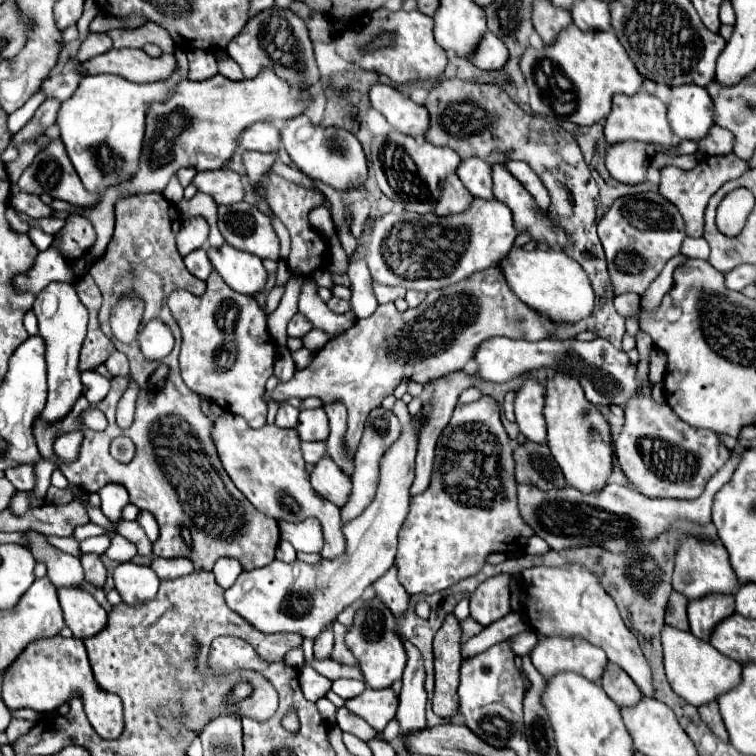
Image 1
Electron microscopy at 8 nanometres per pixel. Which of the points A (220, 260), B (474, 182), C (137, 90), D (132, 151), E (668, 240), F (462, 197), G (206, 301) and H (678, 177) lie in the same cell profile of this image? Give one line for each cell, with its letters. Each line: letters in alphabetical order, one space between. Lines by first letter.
A
B
C D
E
F
G
H

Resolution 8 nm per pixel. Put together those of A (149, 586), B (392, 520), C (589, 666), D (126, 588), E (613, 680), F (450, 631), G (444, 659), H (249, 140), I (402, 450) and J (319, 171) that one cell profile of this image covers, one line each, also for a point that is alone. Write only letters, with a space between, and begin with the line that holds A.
A D
B I
C
E
F G
H
J

